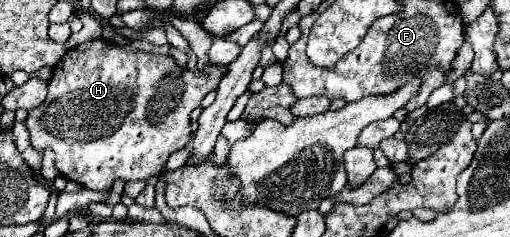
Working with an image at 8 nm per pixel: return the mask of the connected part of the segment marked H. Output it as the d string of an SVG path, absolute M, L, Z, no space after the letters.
M101 38L89 40L71 48L59 60L53 68L45 102L29 110L25 124L31 132L31 146L37 150L53 148L57 170L67 180L75 180L91 190L111 190L115 180L147 180L149 176L161 174L167 158L191 140L191 112L201 106L201 100L209 92L217 90L225 74L225 66L207 64L203 70L189 70L177 66L171 56L129 50Z

